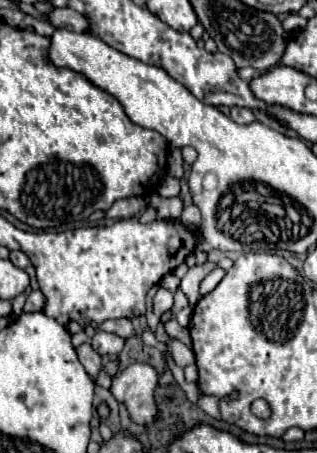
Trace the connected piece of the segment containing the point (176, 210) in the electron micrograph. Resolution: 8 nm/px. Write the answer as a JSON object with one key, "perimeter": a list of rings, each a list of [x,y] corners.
{"perimeter":[[[153,193],[152,197],[150,196],[149,204],[154,208],[157,208],[157,219],[166,220],[166,219],[178,219],[183,211],[183,201],[179,198],[166,198],[163,199],[157,193]]]}

